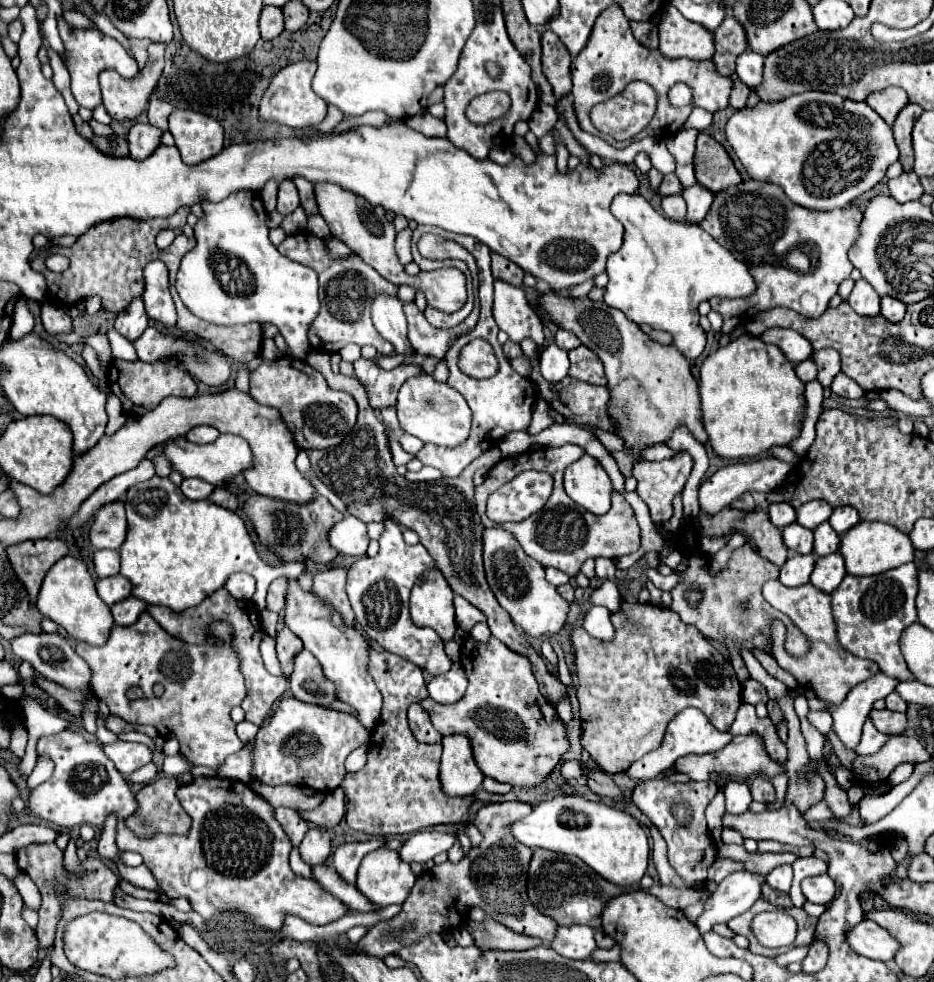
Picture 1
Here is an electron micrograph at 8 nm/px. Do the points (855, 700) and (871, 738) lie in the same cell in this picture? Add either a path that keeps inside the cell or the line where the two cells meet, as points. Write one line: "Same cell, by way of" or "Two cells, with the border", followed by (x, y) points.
Two cells, with the border (855, 750), (858, 748), (858, 745), (860, 744), (861, 736), (863, 733), (863, 726), (869, 718)

